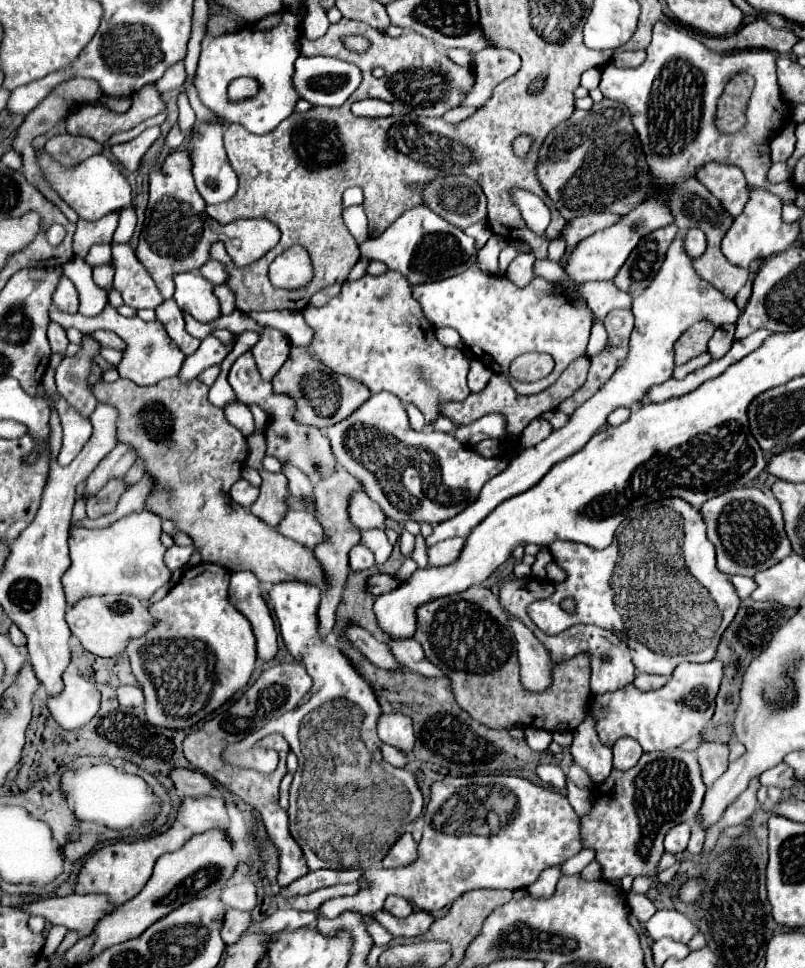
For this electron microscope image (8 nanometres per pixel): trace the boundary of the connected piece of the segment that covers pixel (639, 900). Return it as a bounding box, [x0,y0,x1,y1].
[628,891,658,923]

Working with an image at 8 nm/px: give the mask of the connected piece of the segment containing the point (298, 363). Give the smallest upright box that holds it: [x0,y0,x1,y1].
[272,347,368,429]

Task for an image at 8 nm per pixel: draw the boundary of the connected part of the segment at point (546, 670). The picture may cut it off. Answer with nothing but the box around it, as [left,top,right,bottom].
[510,617,552,691]

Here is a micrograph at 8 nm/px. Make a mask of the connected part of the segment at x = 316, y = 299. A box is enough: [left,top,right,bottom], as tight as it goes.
[310,284,342,307]

